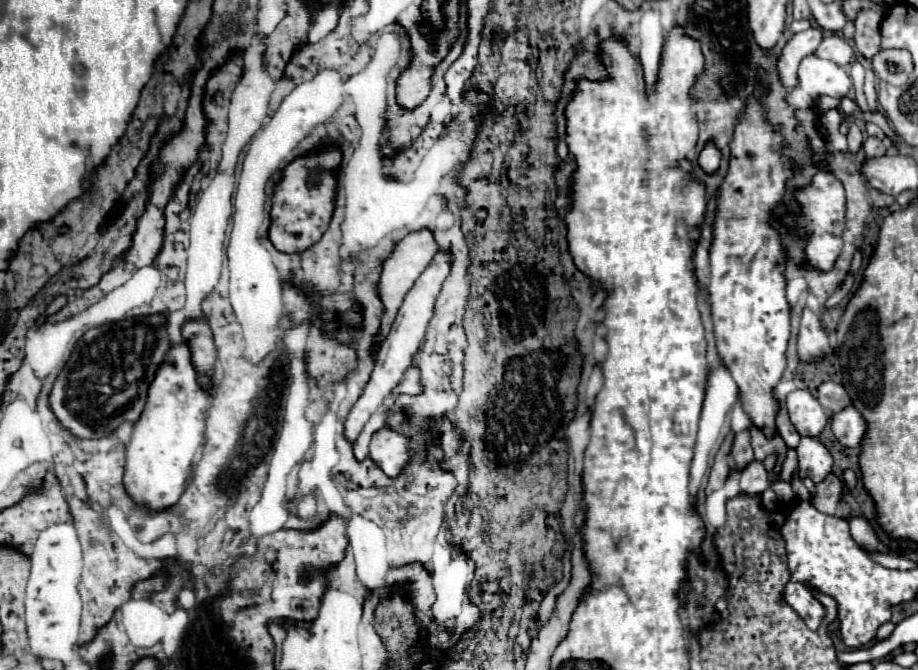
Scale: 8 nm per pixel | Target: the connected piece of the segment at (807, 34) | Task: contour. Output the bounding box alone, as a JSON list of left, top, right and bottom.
[777,28,821,88]

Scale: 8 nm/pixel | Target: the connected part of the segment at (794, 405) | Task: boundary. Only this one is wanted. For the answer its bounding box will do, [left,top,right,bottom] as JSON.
[785,390,829,436]

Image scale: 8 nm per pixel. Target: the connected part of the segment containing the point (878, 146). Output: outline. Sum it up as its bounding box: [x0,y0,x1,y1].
[863,138,887,158]

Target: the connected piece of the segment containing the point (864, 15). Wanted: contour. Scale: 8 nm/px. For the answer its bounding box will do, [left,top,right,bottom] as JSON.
[855,10,881,58]

